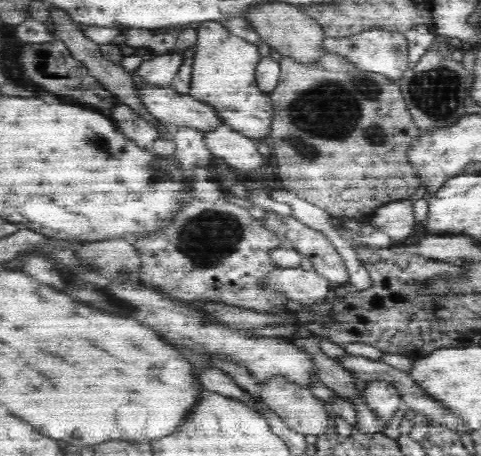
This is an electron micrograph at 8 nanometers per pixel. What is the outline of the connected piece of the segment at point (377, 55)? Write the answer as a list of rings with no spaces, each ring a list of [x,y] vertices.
[[[367,27],[347,36],[329,36],[324,34],[321,47],[328,51],[345,55],[354,65],[363,70],[378,72],[394,80],[402,77],[408,69],[408,42],[401,31],[387,27]]]

